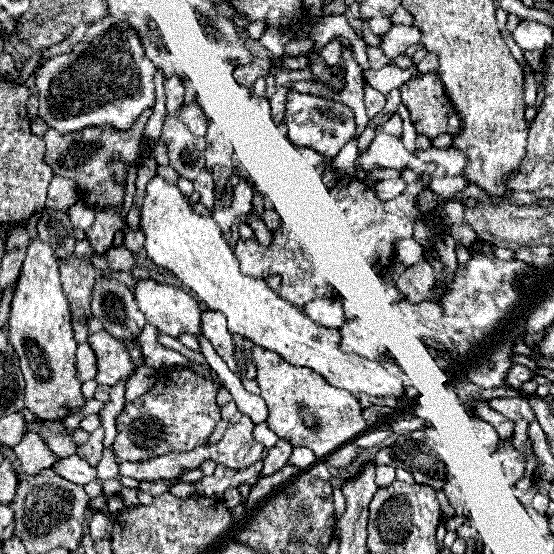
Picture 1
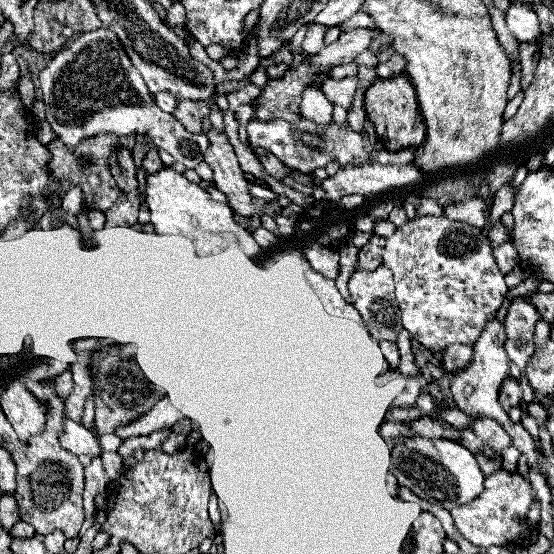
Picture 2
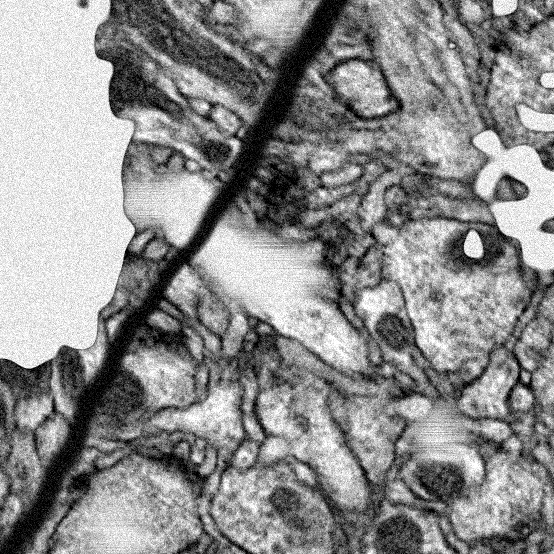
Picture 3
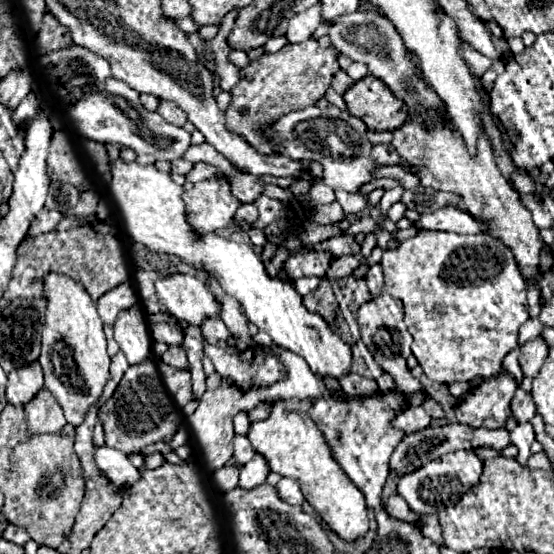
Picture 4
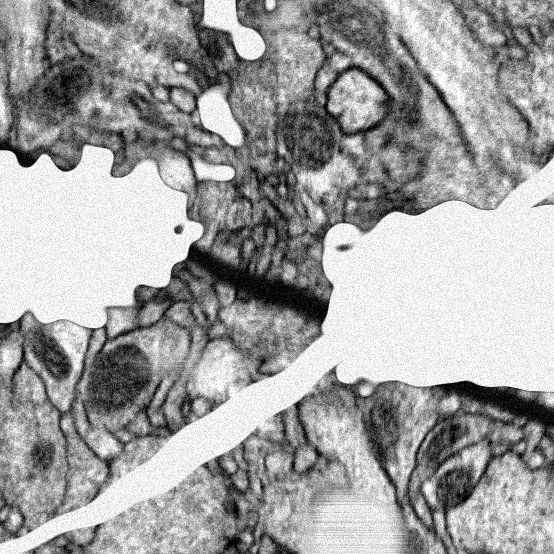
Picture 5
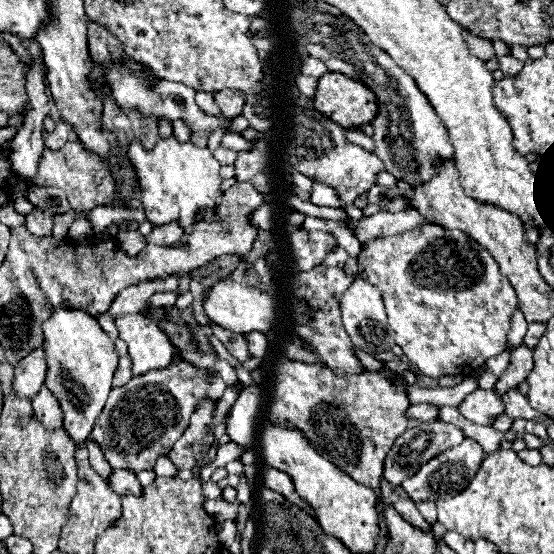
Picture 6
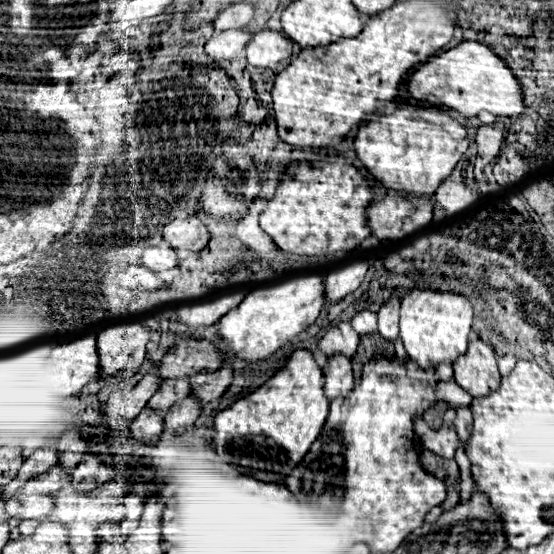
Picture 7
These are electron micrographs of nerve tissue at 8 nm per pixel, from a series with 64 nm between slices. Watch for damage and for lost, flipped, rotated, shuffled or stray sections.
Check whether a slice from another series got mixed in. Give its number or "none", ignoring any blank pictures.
7

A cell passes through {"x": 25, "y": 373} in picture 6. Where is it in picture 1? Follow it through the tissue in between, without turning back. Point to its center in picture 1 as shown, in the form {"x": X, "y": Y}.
{"x": 12, "y": 427}

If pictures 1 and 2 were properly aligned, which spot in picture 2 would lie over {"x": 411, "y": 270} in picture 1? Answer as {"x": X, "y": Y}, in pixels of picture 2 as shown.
{"x": 373, "y": 242}

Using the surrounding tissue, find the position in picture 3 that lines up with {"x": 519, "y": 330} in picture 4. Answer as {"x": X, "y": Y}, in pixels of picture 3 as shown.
{"x": 514, "y": 322}

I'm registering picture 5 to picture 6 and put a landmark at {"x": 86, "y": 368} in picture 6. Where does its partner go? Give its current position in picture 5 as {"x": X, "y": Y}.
{"x": 62, "y": 338}

